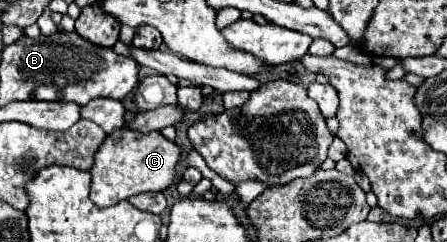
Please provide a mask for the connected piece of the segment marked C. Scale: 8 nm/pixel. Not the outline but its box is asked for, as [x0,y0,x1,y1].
[91,127,181,207]

